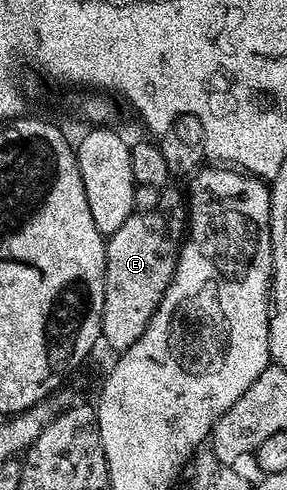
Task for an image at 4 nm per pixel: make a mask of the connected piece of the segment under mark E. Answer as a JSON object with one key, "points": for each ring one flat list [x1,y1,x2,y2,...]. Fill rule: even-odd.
{"points":[[161,210,135,211,106,239,106,296,104,297,104,313,102,314,101,342,107,343,114,353,126,351,144,333,148,321,156,313,168,285,174,280,178,264,179,236,174,236,168,220,162,216]]}

